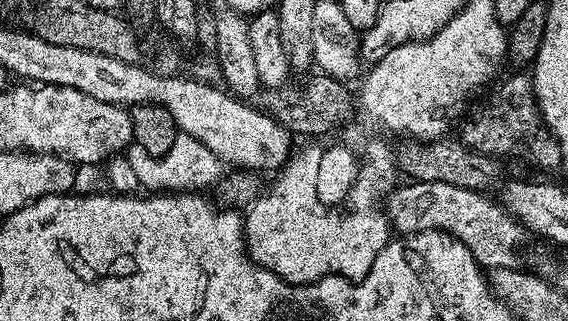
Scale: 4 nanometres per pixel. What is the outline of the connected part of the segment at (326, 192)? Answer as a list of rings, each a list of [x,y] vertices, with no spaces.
[[[336,134],[328,140],[313,140],[296,151],[281,167],[270,194],[262,193],[248,207],[243,218],[245,249],[262,270],[275,272],[284,282],[304,286],[318,282],[328,274],[360,280],[371,272],[375,256],[383,252],[387,241],[387,214],[381,197],[381,146],[361,138],[361,134]]]

